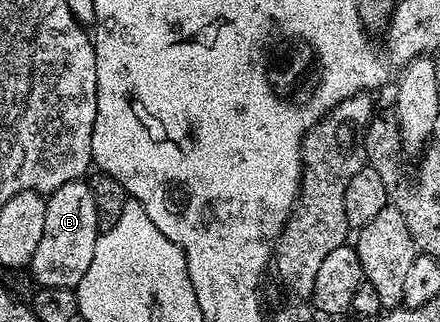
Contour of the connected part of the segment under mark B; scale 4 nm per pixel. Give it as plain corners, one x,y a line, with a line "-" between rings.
81,178
71,180
62,186
58,186
47,197
45,202
46,222
42,231
42,238
39,239
38,250
34,250
34,258
30,265
32,279
42,288
70,288
76,289
86,275
90,267
90,258
94,258
94,246
96,237
102,229
98,222
98,210
94,210
94,194
90,194
88,180

